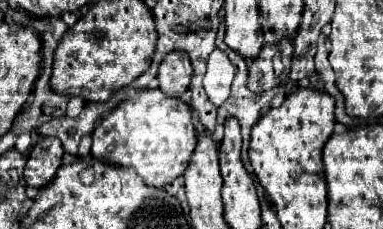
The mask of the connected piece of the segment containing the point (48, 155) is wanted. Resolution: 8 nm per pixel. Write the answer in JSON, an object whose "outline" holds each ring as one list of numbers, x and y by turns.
{"outline":[[41,138,27,154,27,164,23,168,23,178,27,186,41,188,53,180,57,168,61,166,63,146,57,138]]}

